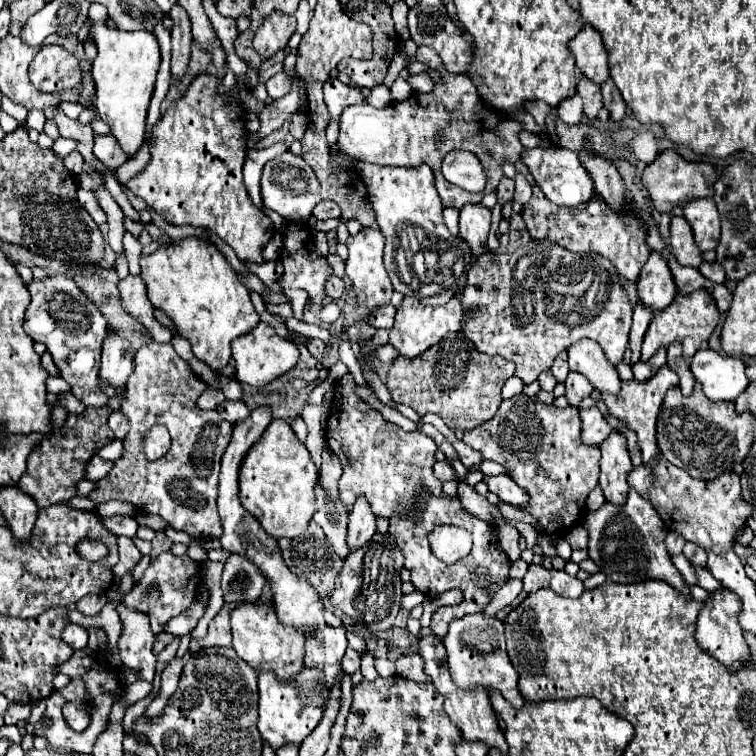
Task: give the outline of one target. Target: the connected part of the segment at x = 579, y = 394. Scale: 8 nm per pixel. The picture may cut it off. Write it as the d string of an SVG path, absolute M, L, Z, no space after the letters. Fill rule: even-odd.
M571 372L565 380L565 388L567 388L567 402L569 406L579 406L579 402L589 396L593 392L593 386L587 382L587 378L583 378L583 374L579 372Z

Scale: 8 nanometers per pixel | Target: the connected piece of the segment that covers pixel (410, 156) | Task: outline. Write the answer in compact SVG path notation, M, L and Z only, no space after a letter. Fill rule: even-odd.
M441 74L441 84L429 94L411 94L405 102L389 104L387 108L376 109L363 103L349 106L341 114L339 144L353 160L363 160L379 166L405 166L417 168L427 164L435 174L435 188L443 200L443 206L463 208L465 204L479 204L481 198L493 192L503 178L503 162L519 162L525 152L519 142L519 132L523 124L511 116L503 116L499 110L489 110L481 102L475 84L465 74ZM463 148L471 150L483 164L487 172L487 186L483 192L471 194L463 188L453 186L441 174L441 160L447 152Z

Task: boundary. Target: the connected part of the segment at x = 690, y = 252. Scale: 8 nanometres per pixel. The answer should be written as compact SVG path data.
M671 216L671 254L683 266L697 268L701 264L701 250L695 248L691 228L683 216Z

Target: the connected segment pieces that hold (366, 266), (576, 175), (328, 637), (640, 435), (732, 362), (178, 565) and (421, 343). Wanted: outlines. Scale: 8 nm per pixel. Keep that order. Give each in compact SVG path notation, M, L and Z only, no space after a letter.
M363 228L357 236L347 238L347 246L349 246L349 256L345 262L345 270L347 270L349 280L353 282L357 304L367 306L369 310L377 310L389 304L393 288L383 268L383 234L379 232L379 228Z
M551 146L547 150L533 148L523 154L523 162L527 164L529 172L533 174L535 182L539 184L543 194L559 206L579 206L597 196L591 176L587 174L587 170L581 166L579 158L575 158L575 152L571 152L571 150L565 150L561 146Z
M323 626L317 634L309 634L305 640L305 668L317 668L323 672L323 686L329 692L343 676L341 658L347 650L347 638L343 628Z
M663 366L651 380L647 382L637 382L637 380L629 380L621 384L621 392L617 396L603 392L601 400L605 402L609 414L613 418L619 418L621 422L627 424L629 430L633 430L637 434L637 442L641 446L641 454L643 454L643 464L653 462L659 456L659 446L655 442L655 434L657 434L657 414L659 414L659 406L663 404L663 398L667 394L669 388L679 386L679 378L673 370L669 370L669 366Z
M709 348L699 350L691 360L691 374L713 402L733 402L749 384L745 364L733 356L721 356Z
M161 552L157 558L151 560L149 568L135 582L131 592L127 592L123 596L123 604L147 614L153 634L159 634L163 630L163 626L173 616L179 616L183 610L187 610L197 600L197 586L199 584L201 584L199 566L187 554L175 556L171 552Z
M405 296L403 304L399 306L397 314L395 314L395 324L393 328L389 330L389 344L395 346L395 350L401 354L401 356L407 356L407 358L415 358L419 354L423 354L427 348L431 348L433 344L441 342L441 338L449 332L459 332L461 328L461 322L463 322L463 308L459 304L459 296L451 298L447 302L447 310L443 308L437 308L437 310L429 310L427 306L423 306L419 302L419 298L413 298L413 296Z

